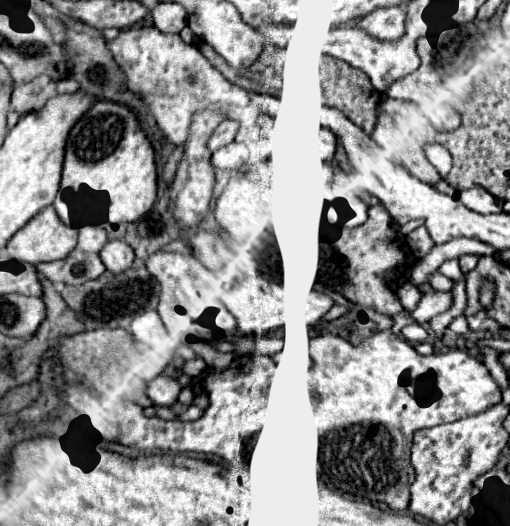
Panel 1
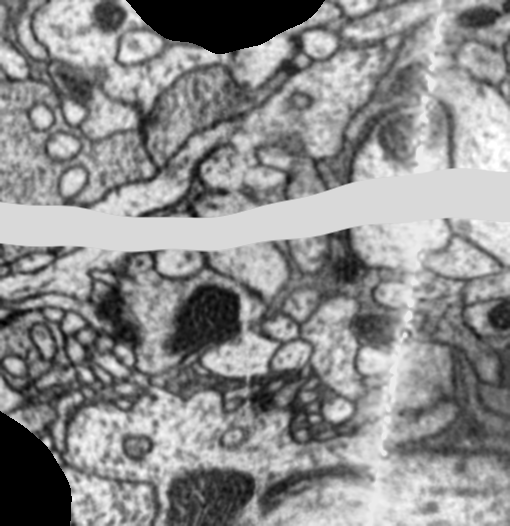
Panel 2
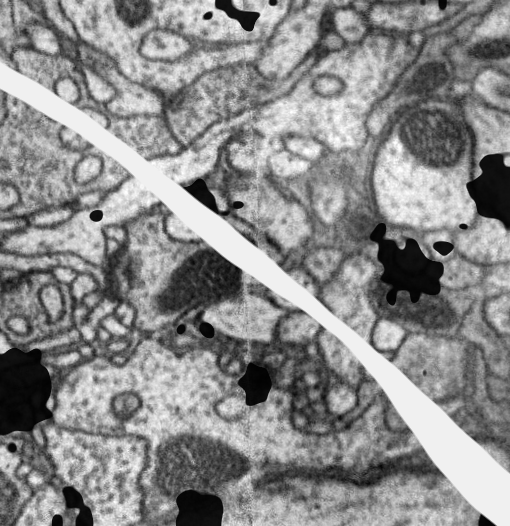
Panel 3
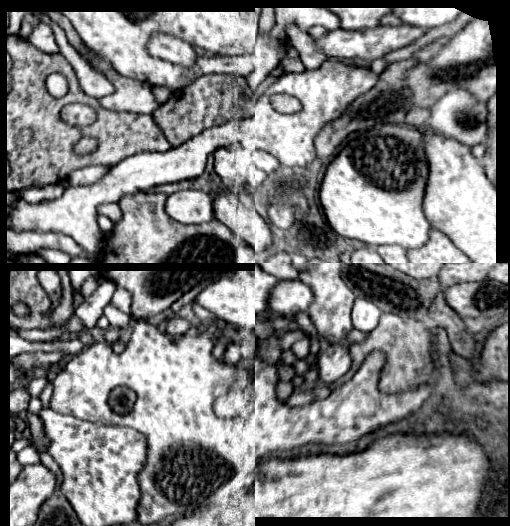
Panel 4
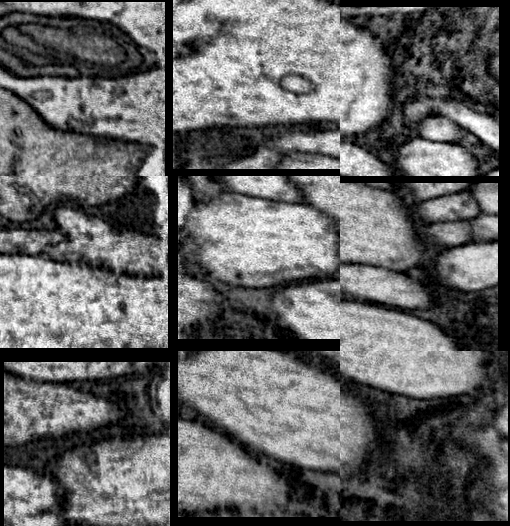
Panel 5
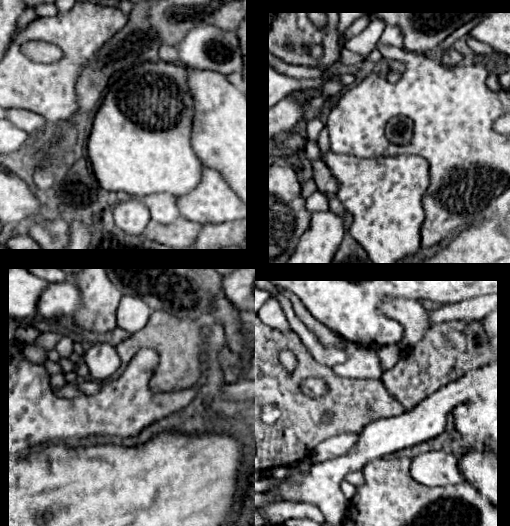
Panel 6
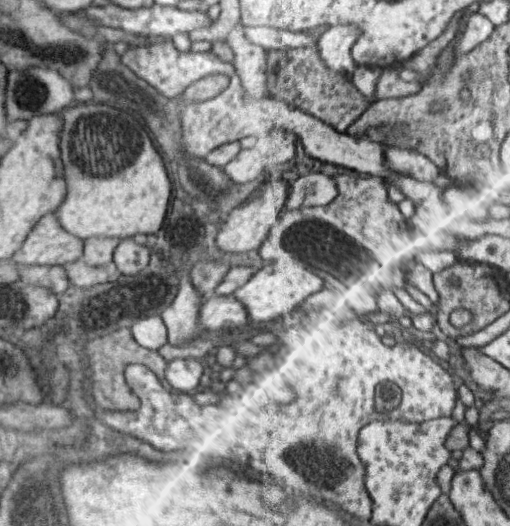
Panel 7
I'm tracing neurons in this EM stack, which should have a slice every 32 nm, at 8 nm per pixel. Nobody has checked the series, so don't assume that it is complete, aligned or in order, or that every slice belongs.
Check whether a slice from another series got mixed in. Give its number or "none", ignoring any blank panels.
5

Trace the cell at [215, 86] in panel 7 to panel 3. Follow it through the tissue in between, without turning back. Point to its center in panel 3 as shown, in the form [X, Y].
[328, 86]

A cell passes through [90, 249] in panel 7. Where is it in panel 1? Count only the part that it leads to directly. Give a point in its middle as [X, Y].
[90, 239]

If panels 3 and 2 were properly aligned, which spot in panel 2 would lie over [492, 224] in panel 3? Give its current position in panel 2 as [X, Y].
[466, 249]

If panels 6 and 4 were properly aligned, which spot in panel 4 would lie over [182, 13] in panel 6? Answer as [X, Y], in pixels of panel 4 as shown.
[438, 75]

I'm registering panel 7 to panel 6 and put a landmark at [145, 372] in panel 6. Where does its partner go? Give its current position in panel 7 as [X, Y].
[141, 388]

